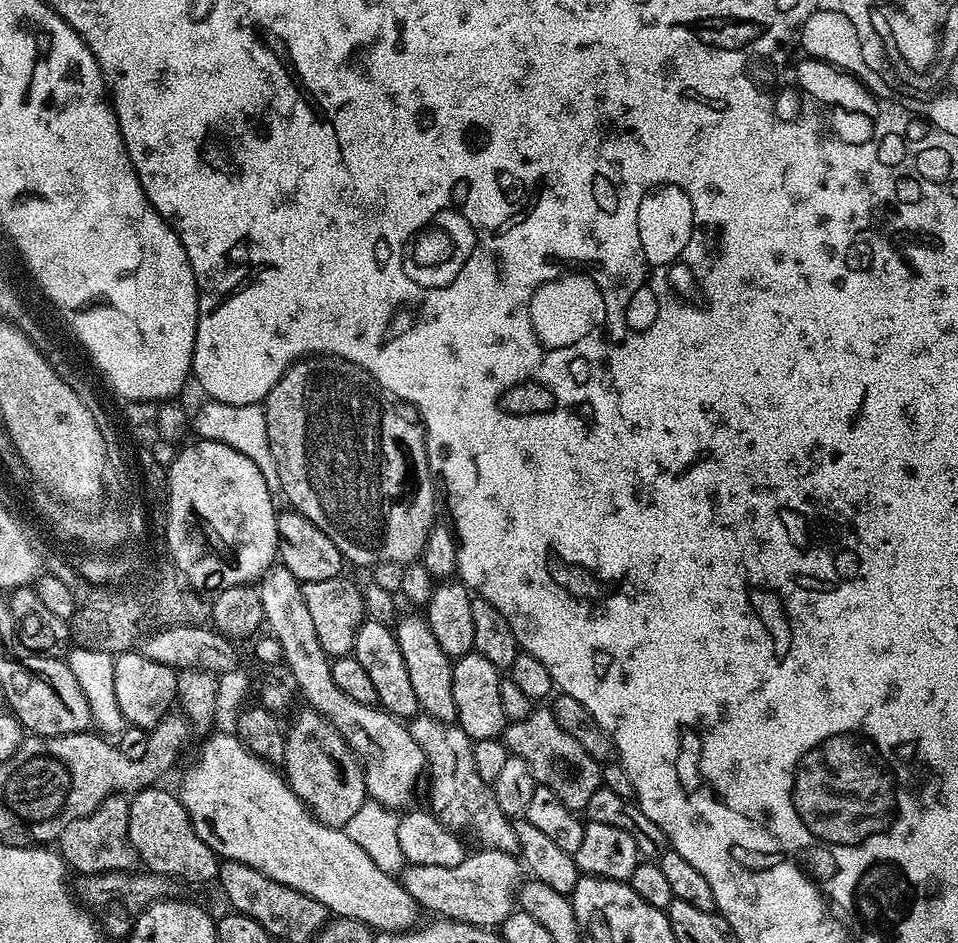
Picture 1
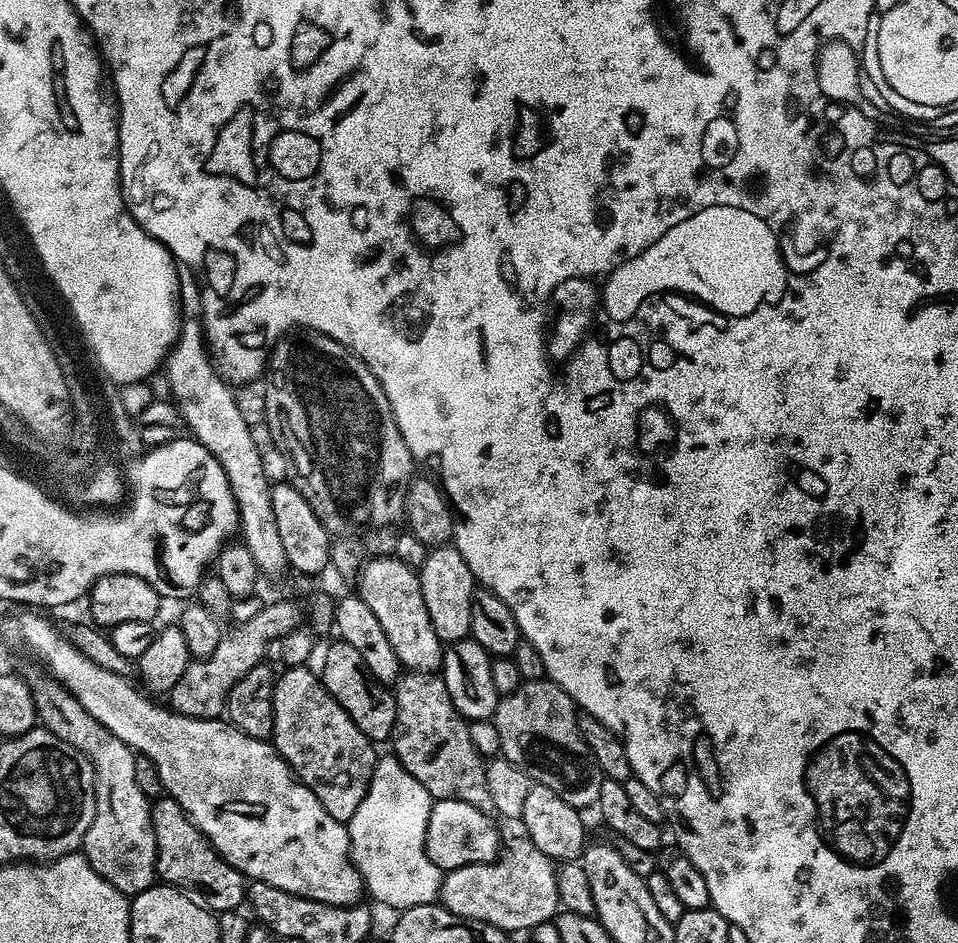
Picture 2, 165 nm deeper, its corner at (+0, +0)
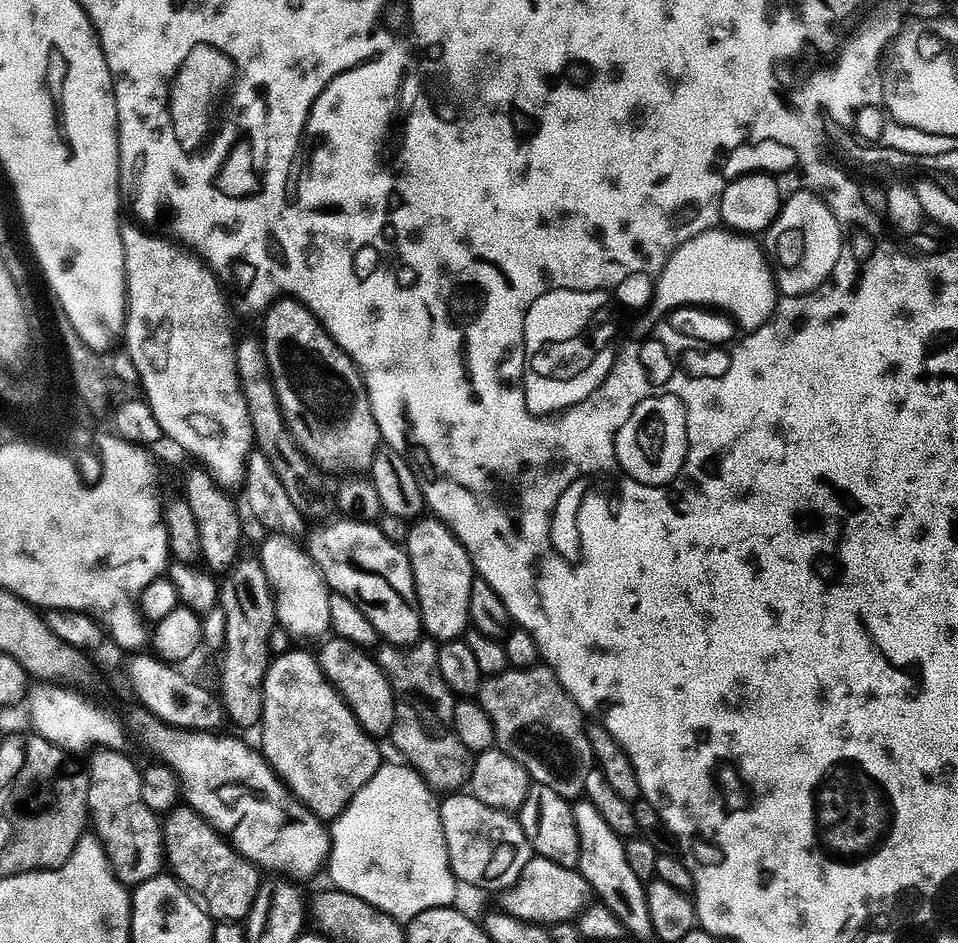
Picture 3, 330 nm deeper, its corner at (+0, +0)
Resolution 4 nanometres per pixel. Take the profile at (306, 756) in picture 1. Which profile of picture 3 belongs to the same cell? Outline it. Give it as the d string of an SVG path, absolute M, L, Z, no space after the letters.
M289 650L269 663L264 705L258 725L259 751L276 775L322 821L331 822L370 782L382 757L375 739L365 734L346 702L324 677L320 661L308 652Z

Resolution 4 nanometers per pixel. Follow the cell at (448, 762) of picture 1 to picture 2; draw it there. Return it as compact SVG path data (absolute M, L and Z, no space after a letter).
M408 672L395 685L396 731L394 741L396 740L396 749L394 749L394 755L402 762L406 770L410 770L410 774L414 774L414 778L418 778L418 782L422 782L422 786L426 786L433 801L461 800L470 802L470 806L483 812L495 813L496 807L490 798L490 790L486 790L485 757L480 756L478 750L474 750L474 742L470 742L469 721L462 716L457 716L450 698L446 698L447 692L442 682L441 684L432 682L432 676L426 680L424 672Z

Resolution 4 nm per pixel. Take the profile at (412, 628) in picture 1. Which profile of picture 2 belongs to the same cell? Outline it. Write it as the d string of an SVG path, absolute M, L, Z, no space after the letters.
M378 556L365 560L358 575L358 595L374 610L378 622L382 622L382 630L386 630L386 638L390 638L390 646L394 646L394 654L398 654L401 665L408 672L435 673L443 665L445 645L434 634L434 626L430 626L430 614L426 611L426 598L422 598L422 586L417 569L406 566L390 556Z

